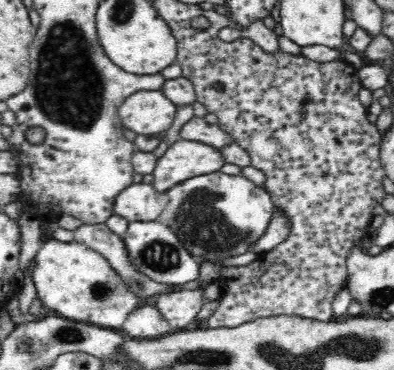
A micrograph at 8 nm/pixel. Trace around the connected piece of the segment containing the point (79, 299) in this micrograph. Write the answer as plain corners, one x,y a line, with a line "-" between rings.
52,238
45,241
35,255
31,276
38,300
42,302
42,307
46,311
60,318
100,328
120,330
130,314
145,307
148,303
153,303
152,297
139,296
131,291
128,282
118,274
117,268
113,268
110,261
104,258
100,252
76,240
66,243

